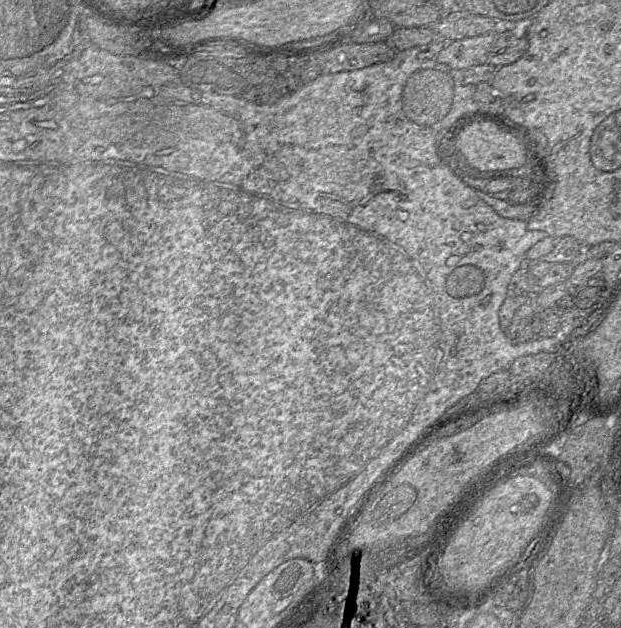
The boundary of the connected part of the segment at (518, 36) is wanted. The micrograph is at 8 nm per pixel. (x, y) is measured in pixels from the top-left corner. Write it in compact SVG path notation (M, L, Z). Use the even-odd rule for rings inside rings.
M505 31L496 36L487 57L487 64L501 67L518 60L527 50L528 40L520 31Z

